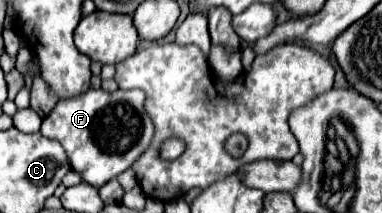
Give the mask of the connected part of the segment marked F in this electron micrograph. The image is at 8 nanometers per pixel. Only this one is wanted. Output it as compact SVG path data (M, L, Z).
M90 88L76 98L60 100L42 120L40 132L42 136L62 144L72 170L76 170L86 184L100 188L140 158L152 142L154 126L144 110L142 90L116 90L108 94L104 90Z

